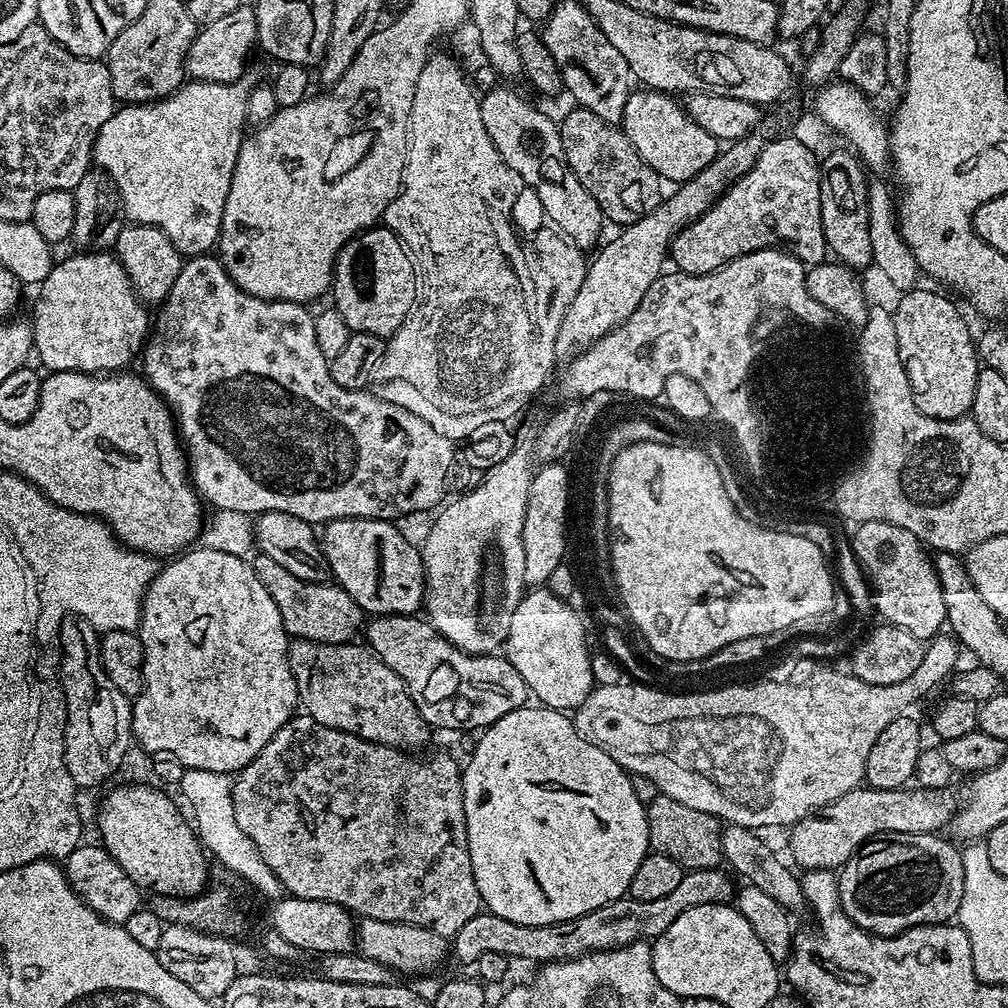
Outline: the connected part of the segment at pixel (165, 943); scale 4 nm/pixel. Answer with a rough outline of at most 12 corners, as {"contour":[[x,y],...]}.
{"contour":[[169,923],[156,957],[215,1001],[238,975],[227,936]]}

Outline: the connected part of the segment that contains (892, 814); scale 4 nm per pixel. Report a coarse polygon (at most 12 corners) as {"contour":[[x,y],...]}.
{"contour":[[861,786],[791,825],[804,870],[839,870],[889,832],[939,833],[951,787]]}

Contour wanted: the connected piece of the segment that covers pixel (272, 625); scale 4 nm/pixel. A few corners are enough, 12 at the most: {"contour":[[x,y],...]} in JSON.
{"contour":[[249,561],[157,571],[132,735],[238,774],[300,704]]}

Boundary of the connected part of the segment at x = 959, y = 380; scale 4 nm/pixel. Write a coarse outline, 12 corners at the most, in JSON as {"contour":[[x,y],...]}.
{"contour":[[945,293],[892,312],[914,406],[967,417],[982,367]]}

